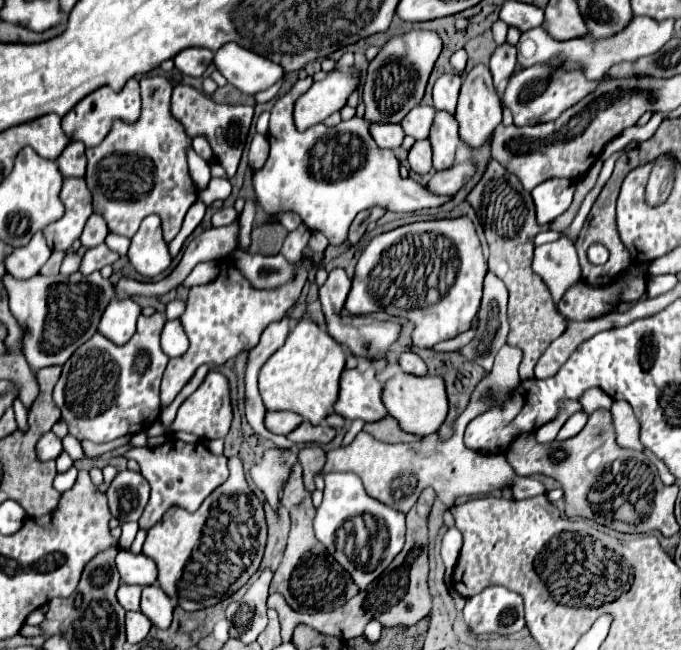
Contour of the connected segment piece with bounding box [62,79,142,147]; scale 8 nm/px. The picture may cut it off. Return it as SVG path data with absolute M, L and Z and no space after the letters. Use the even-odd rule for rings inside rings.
M130 79L120 93L114 93L110 87L102 87L90 93L88 97L84 97L68 115L62 117L62 129L72 141L82 141L86 147L96 147L108 135L108 129L112 129L112 121L116 119L128 123L138 121L140 109L142 109L142 101L140 101L138 81Z

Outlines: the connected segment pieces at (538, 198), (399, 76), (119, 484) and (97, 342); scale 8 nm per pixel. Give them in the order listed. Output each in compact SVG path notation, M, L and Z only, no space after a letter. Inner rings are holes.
M548 179L540 183L532 191L538 225L550 225L558 215L562 215L570 207L572 195L574 195L574 181Z
M410 31L402 37L392 37L378 57L368 65L368 73L362 87L362 101L366 105L366 123L376 121L400 123L410 109L420 105L430 71L442 51L442 41L432 31Z
M130 469L120 471L108 487L108 505L116 519L122 523L138 521L150 497L150 485L140 473Z
M154 313L152 317L140 315L138 331L126 345L114 345L110 339L96 333L64 363L60 381L54 387L54 403L60 407L70 435L80 441L108 443L128 433L146 431L160 417L160 381L170 361L160 347L164 323L164 313ZM140 353L146 353L150 359L144 371L136 369L136 357Z

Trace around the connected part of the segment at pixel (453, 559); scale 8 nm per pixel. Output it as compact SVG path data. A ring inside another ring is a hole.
M452 527L446 531L446 535L442 539L442 561L446 565L446 583L448 585L452 581L452 569L458 563L460 549L462 549L462 533L456 527Z

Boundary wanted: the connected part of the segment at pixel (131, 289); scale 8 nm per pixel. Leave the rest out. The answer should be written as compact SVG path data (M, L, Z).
M238 223L228 225L228 227L208 229L208 231L204 231L202 235L194 237L194 239L188 243L182 261L178 263L178 267L176 267L168 277L164 277L164 279L158 281L158 283L138 283L138 281L132 281L132 279L120 279L120 283L116 285L116 293L126 291L128 295L144 295L144 297L152 297L152 295L156 295L156 297L160 297L160 295L168 293L170 289L176 289L176 287L184 281L184 277L188 277L188 273L194 269L194 265L204 263L204 261L224 259L224 257L228 257L232 251L236 251L236 249L238 249L238 235L240 235L240 225L238 225Z

